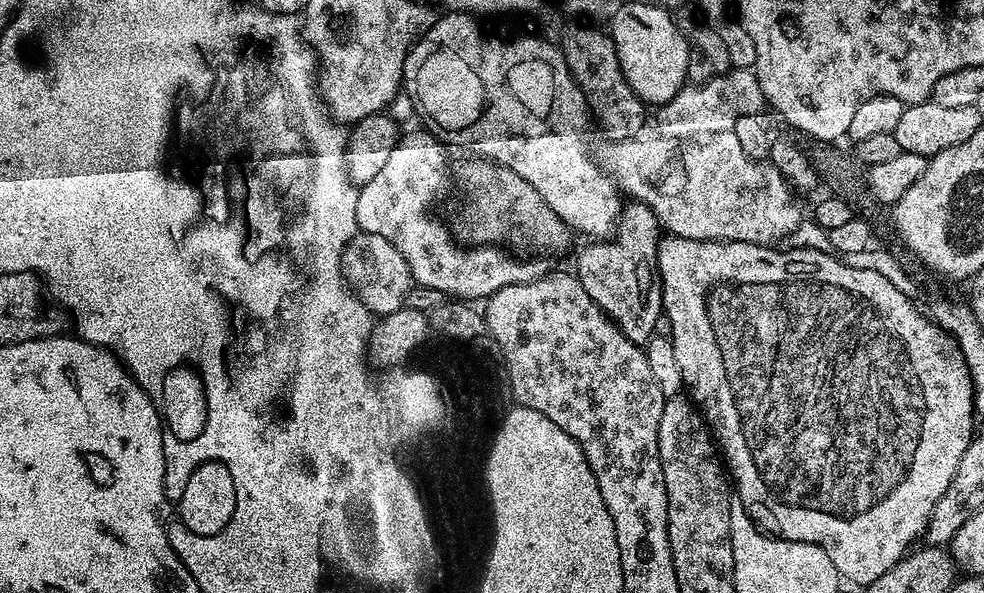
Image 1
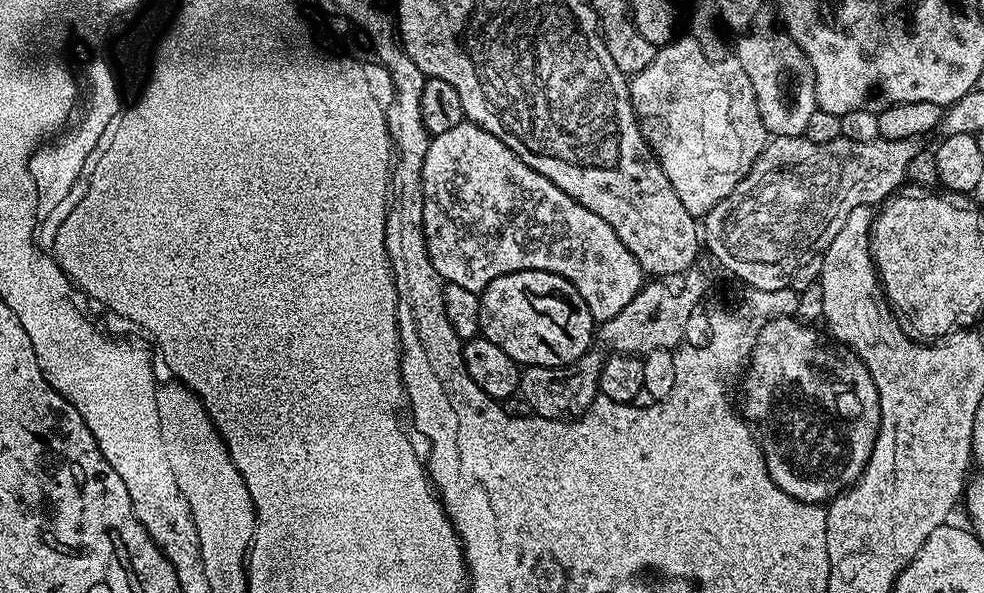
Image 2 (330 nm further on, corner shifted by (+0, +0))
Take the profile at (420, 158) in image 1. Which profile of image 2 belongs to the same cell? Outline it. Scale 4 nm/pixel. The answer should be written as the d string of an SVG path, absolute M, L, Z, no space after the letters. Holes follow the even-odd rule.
M465 122L450 126L442 134L432 136L422 162L422 226L426 250L434 270L447 283L463 286L477 294L494 278L522 270L542 270L566 278L582 294L590 306L593 321L614 318L632 301L646 283L640 263L622 246L618 234L598 214L586 210L570 194L558 190L550 178L538 174L506 142L482 130L482 126Z

